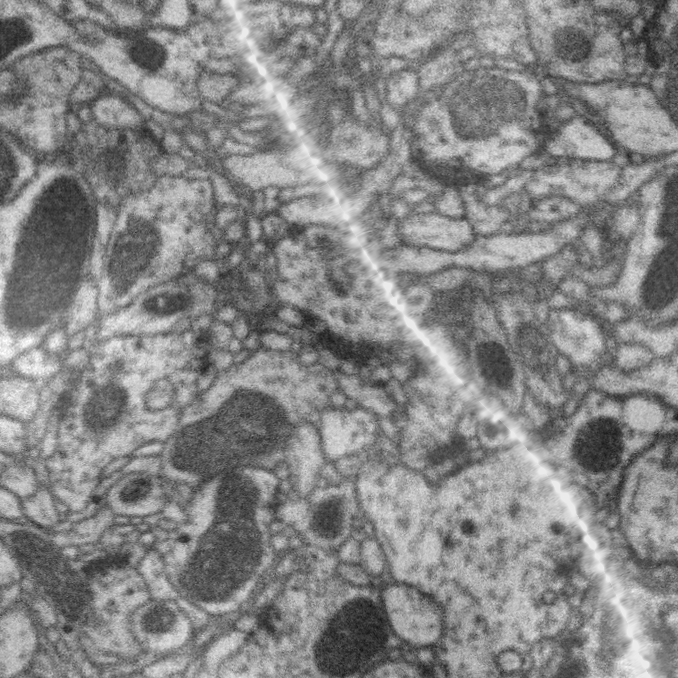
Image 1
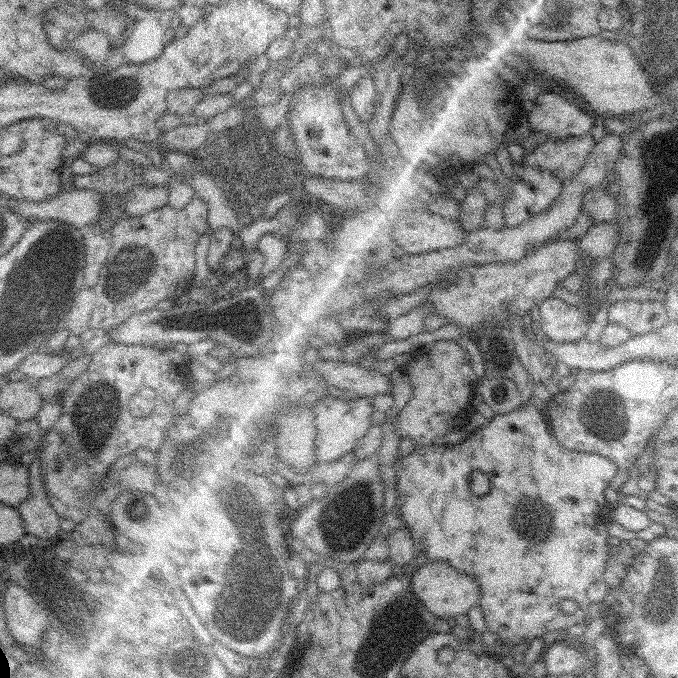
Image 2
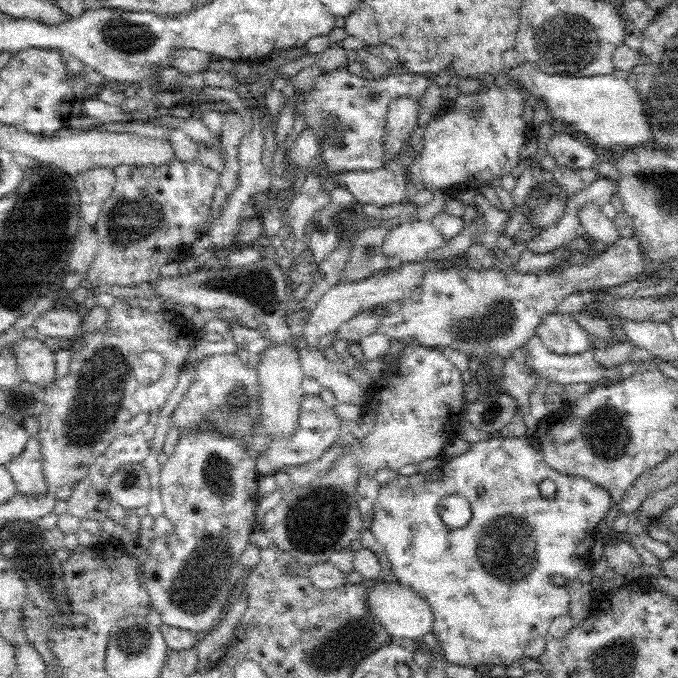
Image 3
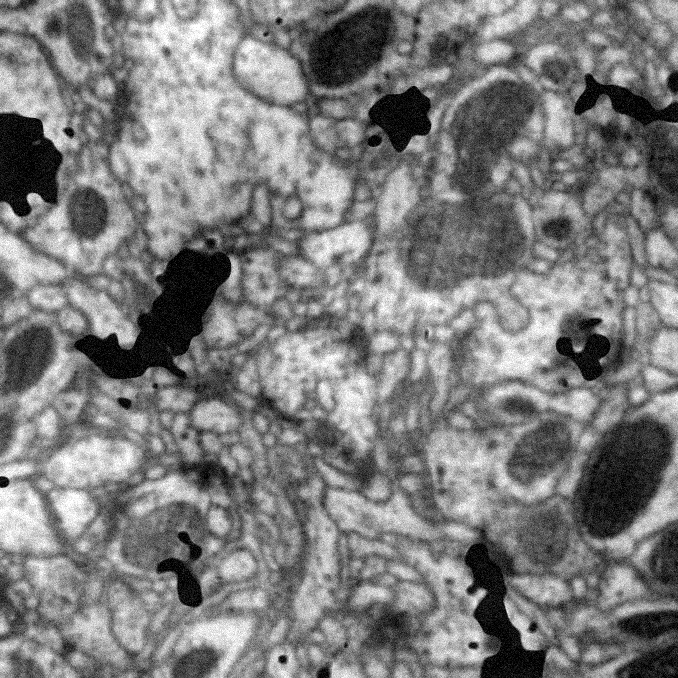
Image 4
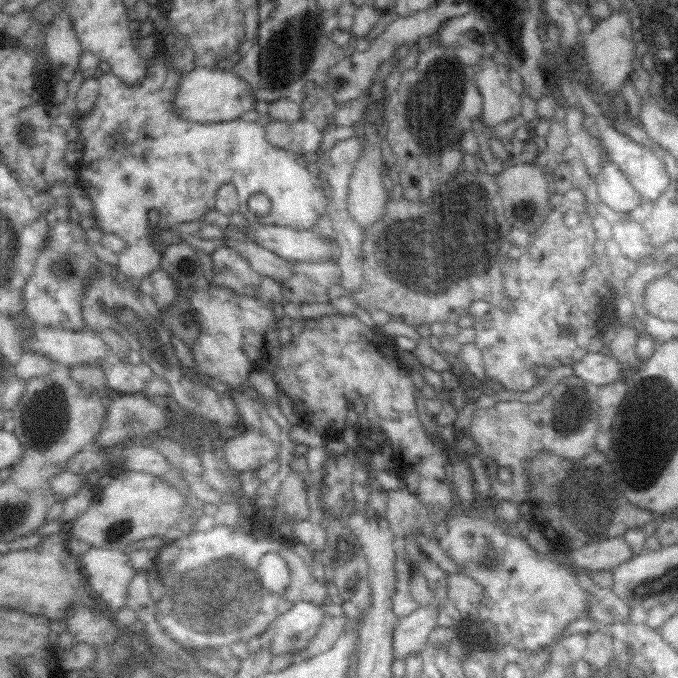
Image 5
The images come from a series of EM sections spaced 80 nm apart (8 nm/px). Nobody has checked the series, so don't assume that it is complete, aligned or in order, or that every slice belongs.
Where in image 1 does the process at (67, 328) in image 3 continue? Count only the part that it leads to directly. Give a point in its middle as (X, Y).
(35, 364)

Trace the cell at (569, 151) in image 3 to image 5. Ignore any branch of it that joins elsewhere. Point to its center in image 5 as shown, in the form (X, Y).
(107, 573)

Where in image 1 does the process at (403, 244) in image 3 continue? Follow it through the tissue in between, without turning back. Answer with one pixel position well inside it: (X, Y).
(436, 231)

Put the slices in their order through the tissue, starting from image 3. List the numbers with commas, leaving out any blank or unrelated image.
3, 2, 1, 4, 5

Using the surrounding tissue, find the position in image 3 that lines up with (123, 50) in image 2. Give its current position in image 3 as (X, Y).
(149, 0)

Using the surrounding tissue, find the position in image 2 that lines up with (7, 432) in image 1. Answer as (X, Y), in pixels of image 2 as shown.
(3, 433)

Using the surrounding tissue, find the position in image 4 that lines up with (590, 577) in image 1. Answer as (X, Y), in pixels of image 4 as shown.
(104, 73)

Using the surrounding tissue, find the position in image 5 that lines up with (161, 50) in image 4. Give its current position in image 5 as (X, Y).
(110, 118)

